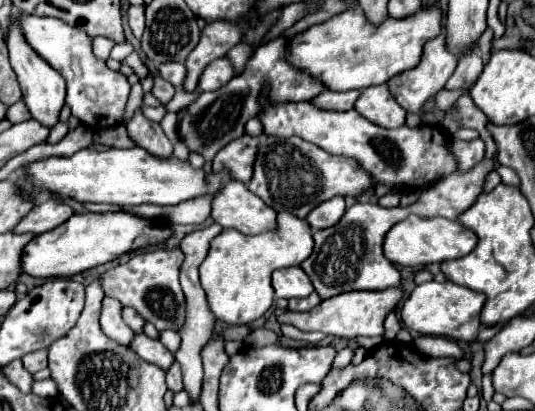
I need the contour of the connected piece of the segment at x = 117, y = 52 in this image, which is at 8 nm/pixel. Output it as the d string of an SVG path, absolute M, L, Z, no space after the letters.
M129 41L117 44L110 52L110 57L122 62L128 55L134 51L134 47Z

